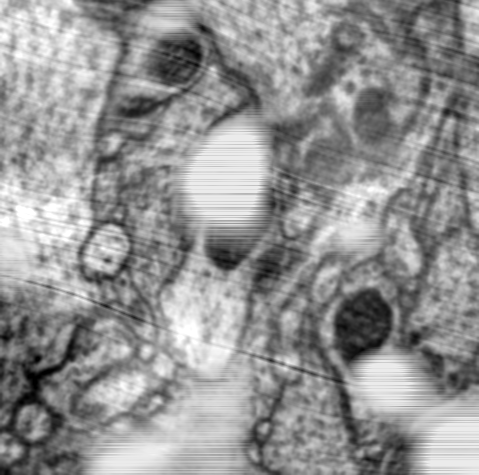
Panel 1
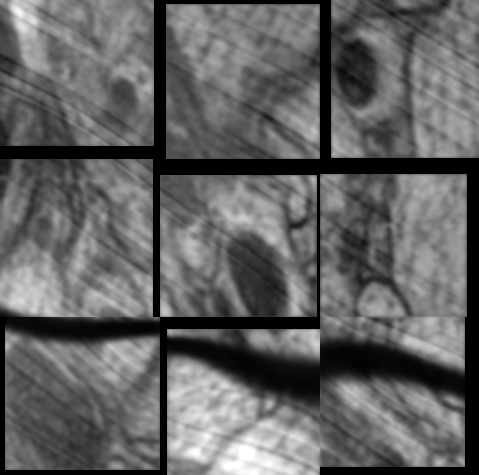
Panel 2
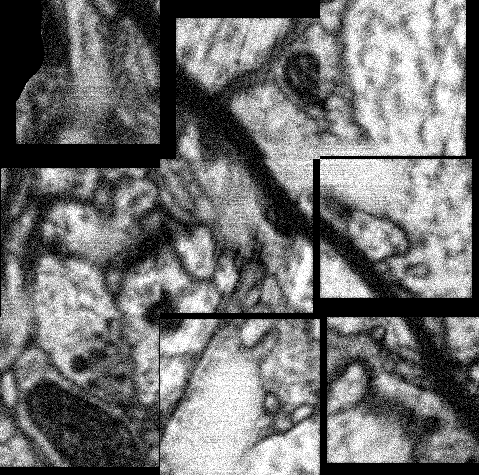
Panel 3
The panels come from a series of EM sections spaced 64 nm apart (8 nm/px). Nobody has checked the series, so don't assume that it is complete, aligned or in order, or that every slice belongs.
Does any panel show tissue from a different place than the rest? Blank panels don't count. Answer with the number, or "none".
none

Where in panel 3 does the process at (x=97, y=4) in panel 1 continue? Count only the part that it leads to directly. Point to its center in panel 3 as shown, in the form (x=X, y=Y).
(x=329, y=12)

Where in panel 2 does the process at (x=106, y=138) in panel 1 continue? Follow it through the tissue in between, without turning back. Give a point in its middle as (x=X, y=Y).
(x=373, y=190)

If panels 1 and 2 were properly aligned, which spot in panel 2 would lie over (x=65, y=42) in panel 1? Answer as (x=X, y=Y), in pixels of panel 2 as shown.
(x=449, y=59)

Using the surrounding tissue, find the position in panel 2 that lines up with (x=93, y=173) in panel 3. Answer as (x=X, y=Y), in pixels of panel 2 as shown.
(x=69, y=178)

